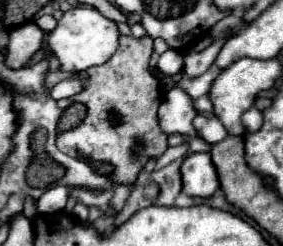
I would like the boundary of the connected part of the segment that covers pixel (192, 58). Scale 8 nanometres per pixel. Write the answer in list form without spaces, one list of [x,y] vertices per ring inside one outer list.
[[[217,37],[209,47],[205,47],[203,51],[189,51],[187,55],[185,55],[185,67],[183,67],[183,71],[189,75],[189,77],[197,77],[197,75],[201,75],[201,73],[205,73],[211,65],[213,65],[213,61],[215,61],[215,57],[217,57],[217,53],[221,51],[221,47],[223,47],[223,43],[227,41],[227,37]]]

